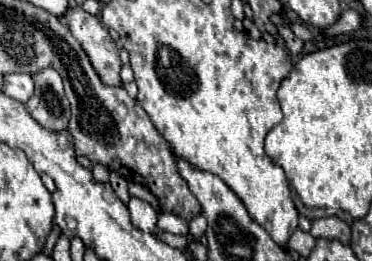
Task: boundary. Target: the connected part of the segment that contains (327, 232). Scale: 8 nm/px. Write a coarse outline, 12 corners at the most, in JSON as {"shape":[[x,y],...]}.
{"shape":[[336,218],[312,220],[314,238],[350,242],[350,226]]}

